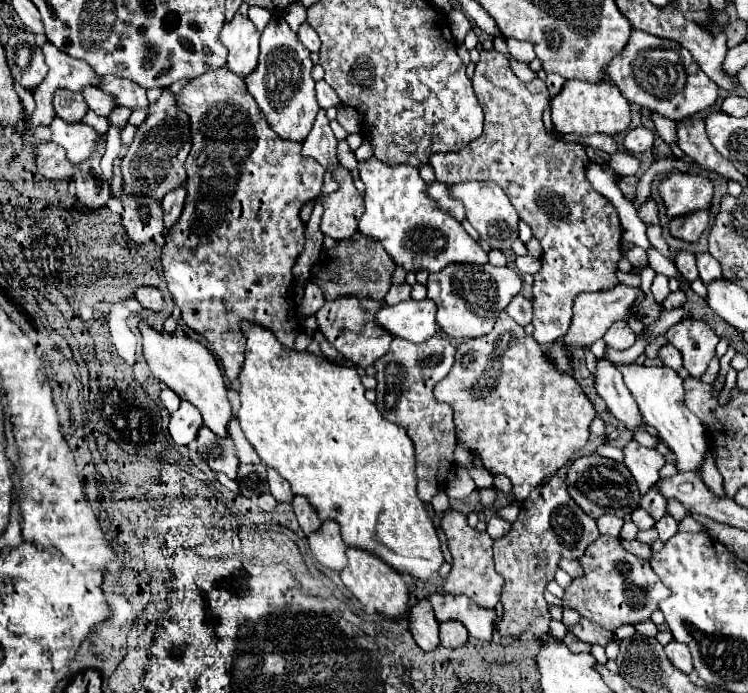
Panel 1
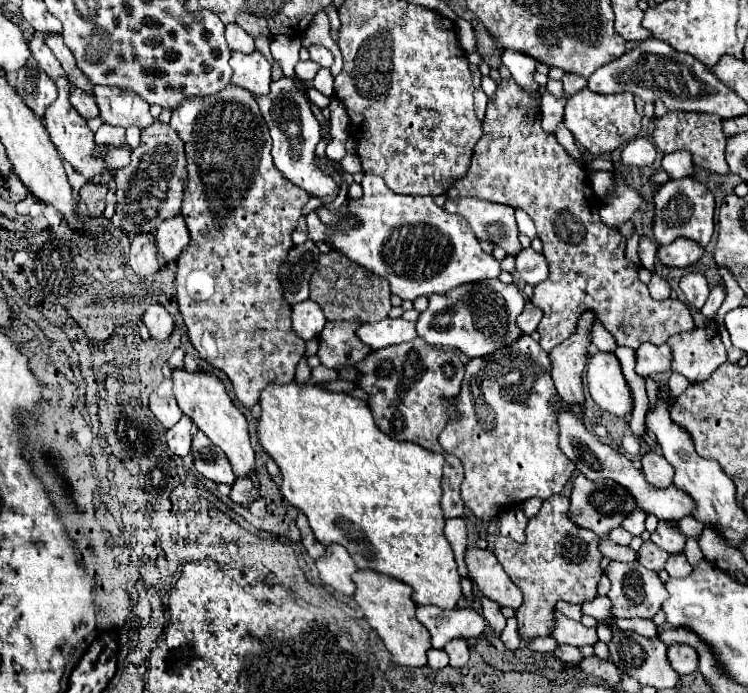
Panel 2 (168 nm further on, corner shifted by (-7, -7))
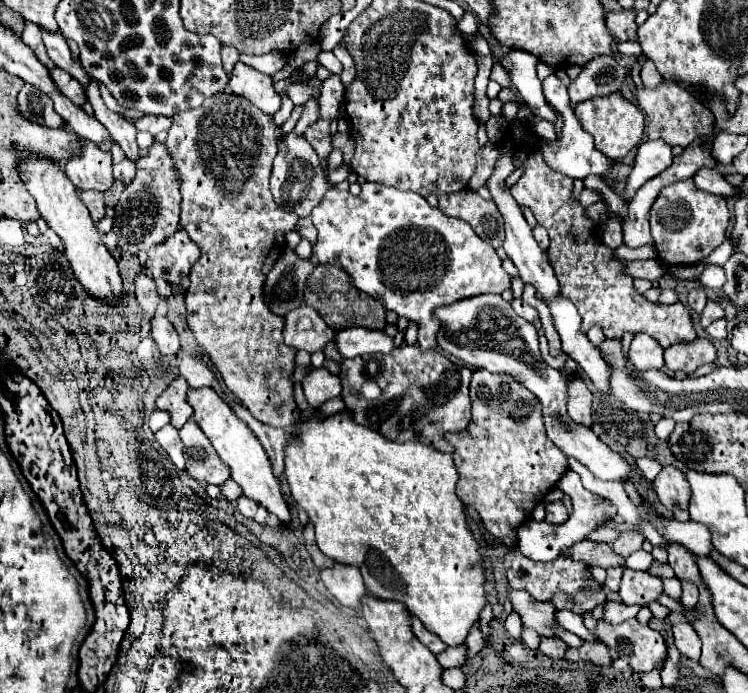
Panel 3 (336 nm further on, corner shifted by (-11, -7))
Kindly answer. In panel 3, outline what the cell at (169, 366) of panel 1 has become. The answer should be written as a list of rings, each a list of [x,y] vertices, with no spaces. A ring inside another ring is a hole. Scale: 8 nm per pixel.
[[[212,387],[188,389],[186,403],[194,409],[192,419],[202,427],[206,437],[212,441],[216,453],[220,455],[220,459],[230,467],[232,479],[242,487],[244,495],[254,499],[262,507],[266,507],[272,515],[276,515],[280,519],[280,523],[288,523],[290,511],[288,511],[288,505],[280,491],[280,483],[272,475],[268,455],[266,455],[264,447],[260,445],[260,441],[256,439],[256,435],[250,431],[250,427],[246,427],[246,423],[238,415],[234,415],[232,407]]]

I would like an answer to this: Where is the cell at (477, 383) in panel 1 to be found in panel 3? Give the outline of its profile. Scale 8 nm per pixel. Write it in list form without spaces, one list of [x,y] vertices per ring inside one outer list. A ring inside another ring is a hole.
[[[476,369],[470,383],[472,421],[460,433],[448,433],[446,441],[454,445],[454,465],[460,475],[456,495],[466,507],[478,511],[486,531],[502,539],[508,547],[516,543],[516,527],[526,521],[532,509],[544,499],[544,495],[556,487],[562,475],[568,471],[566,455],[546,437],[540,401],[526,387],[520,387],[512,375],[496,375],[484,369]]]

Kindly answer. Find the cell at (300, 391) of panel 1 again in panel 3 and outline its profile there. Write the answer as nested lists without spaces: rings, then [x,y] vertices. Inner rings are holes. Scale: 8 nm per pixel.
[[[312,409],[312,413],[308,413],[306,417],[300,417],[298,423],[294,423],[294,431],[292,437],[288,441],[286,447],[286,479],[290,485],[290,493],[294,497],[294,501],[298,503],[300,509],[304,509],[308,513],[308,519],[312,521],[312,525],[316,527],[316,543],[320,547],[320,551],[324,555],[328,555],[334,561],[340,563],[348,563],[348,565],[356,565],[362,571],[366,589],[370,595],[378,597],[378,599],[394,599],[406,605],[406,609],[410,611],[410,615],[422,619],[422,623],[436,633],[446,645],[460,645],[466,641],[470,627],[474,625],[474,621],[478,619],[484,601],[486,601],[486,591],[482,587],[484,583],[484,569],[480,565],[480,553],[478,553],[478,543],[474,541],[474,537],[470,535],[468,527],[466,527],[466,517],[464,517],[464,507],[462,501],[456,497],[456,481],[458,481],[458,473],[452,461],[450,453],[440,453],[430,445],[422,445],[418,441],[412,441],[410,445],[396,445],[394,441],[384,439],[378,431],[372,431],[360,423],[356,423],[352,419],[352,413],[348,409],[334,413],[330,417],[324,417],[318,409]]]

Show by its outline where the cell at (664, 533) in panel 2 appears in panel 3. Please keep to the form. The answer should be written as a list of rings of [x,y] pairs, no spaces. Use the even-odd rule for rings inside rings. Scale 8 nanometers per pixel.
[[[668,543],[666,547],[668,551],[668,563],[672,565],[674,573],[678,579],[688,579],[688,581],[694,581],[698,585],[698,579],[700,579],[700,569],[696,567],[696,561],[694,561],[694,553],[678,543]]]

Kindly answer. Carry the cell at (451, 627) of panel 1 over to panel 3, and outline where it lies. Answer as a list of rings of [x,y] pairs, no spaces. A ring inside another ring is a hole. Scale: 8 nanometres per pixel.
[[[462,643],[460,647],[448,647],[444,653],[438,655],[438,663],[448,669],[448,667],[462,667],[468,659],[468,647]]]

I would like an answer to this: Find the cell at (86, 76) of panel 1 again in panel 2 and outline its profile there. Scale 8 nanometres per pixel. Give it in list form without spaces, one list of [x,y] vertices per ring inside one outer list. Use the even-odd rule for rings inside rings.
[[[34,35],[30,41],[28,41],[28,47],[32,51],[32,55],[36,57],[36,63],[40,65],[40,69],[44,69],[44,73],[50,77],[50,79],[58,79],[60,75],[64,75],[62,67],[60,67],[60,61],[52,55],[50,47],[44,43],[42,35]]]

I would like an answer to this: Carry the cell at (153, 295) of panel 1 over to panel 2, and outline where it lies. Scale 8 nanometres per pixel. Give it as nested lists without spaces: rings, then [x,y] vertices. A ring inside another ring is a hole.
[[[150,305],[146,309],[146,315],[142,321],[148,327],[150,337],[156,341],[166,341],[170,337],[170,333],[174,331],[174,321],[172,321],[170,313],[160,305]]]

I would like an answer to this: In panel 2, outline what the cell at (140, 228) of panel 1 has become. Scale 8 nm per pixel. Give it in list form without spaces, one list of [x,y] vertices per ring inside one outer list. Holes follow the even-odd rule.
[[[134,235],[132,237],[128,265],[140,277],[150,277],[160,269],[152,235]]]

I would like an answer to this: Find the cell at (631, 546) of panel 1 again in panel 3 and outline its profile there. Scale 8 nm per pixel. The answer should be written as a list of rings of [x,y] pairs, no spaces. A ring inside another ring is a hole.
[[[590,539],[576,543],[568,551],[564,551],[564,555],[568,555],[568,557],[572,555],[574,559],[588,563],[590,567],[598,565],[598,567],[604,567],[604,569],[618,567],[618,565],[626,563],[626,559],[620,559],[620,555],[614,555],[614,551],[608,543],[596,543],[596,541],[590,541]]]

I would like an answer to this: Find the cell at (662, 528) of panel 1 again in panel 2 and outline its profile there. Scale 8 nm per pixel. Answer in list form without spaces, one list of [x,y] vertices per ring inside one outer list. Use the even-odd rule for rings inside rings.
[[[670,555],[666,561],[666,571],[670,577],[688,577],[692,573],[692,567],[686,561],[686,555]]]

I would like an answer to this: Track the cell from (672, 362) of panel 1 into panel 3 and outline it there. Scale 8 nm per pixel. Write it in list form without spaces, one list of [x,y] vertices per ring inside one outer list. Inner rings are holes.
[[[636,333],[630,345],[630,361],[638,371],[662,369],[664,367],[664,349],[650,335]]]

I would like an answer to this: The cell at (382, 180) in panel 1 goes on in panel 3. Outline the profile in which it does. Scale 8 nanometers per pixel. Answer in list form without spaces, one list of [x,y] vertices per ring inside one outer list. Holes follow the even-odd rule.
[[[364,183],[358,197],[352,197],[350,191],[328,191],[310,217],[318,229],[318,241],[312,247],[312,255],[318,263],[342,267],[356,289],[382,299],[384,307],[396,311],[400,317],[416,321],[422,349],[436,347],[436,333],[440,329],[440,321],[432,315],[436,307],[480,293],[502,293],[510,287],[510,275],[504,271],[496,251],[486,245],[466,221],[444,215],[418,193],[384,187],[382,183]]]

